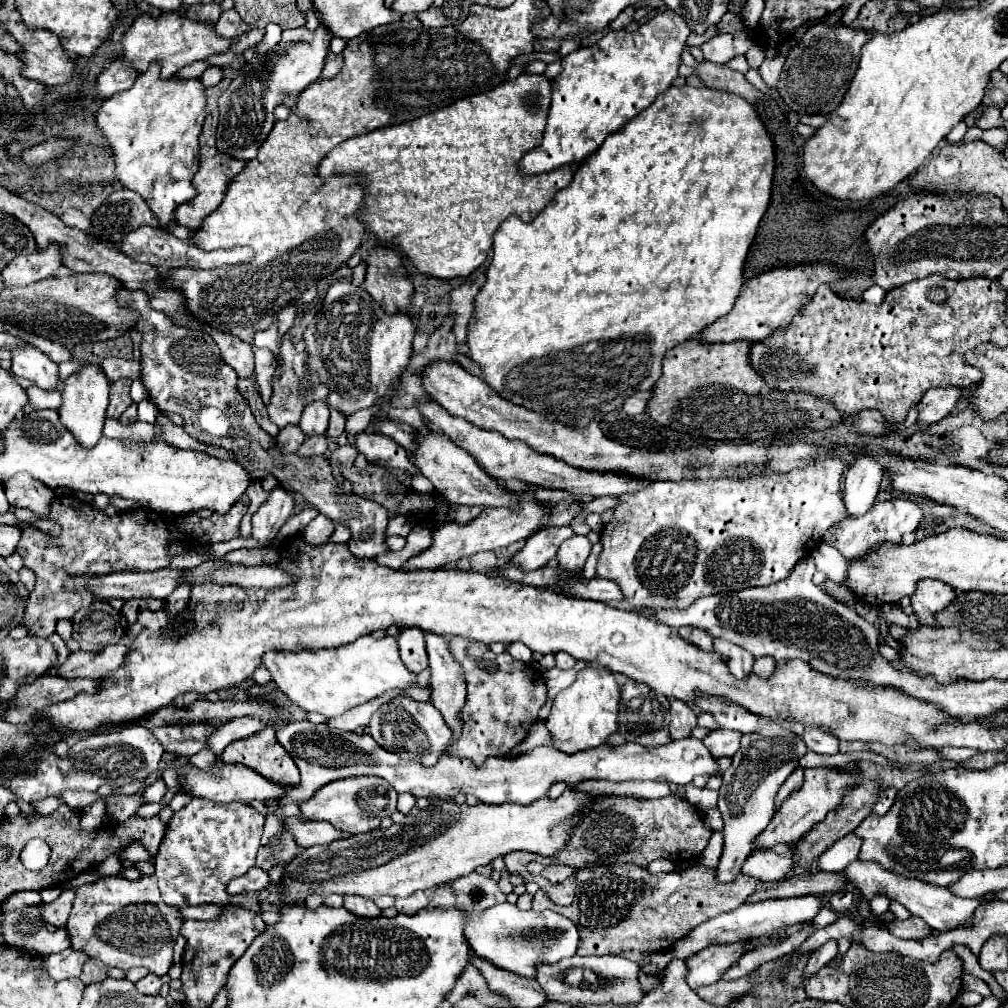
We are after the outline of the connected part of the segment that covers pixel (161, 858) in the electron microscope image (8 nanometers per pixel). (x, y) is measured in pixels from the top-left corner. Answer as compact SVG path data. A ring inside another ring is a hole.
M195 798L187 806L183 806L179 812L173 814L173 818L167 822L167 830L163 836L163 842L159 846L159 852L155 856L155 876L159 880L159 890L163 896L163 902L169 906L199 906L199 904L217 904L225 906L229 904L229 894L225 892L225 886L231 878L243 876L249 868L255 866L255 854L259 850L259 840L263 834L263 822L265 816L257 812L249 804L231 802L231 804L219 804Z

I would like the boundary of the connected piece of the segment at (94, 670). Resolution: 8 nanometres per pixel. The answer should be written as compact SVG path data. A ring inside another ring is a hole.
M123 634L117 644L105 646L103 650L73 652L63 666L51 668L49 674L63 678L103 678L107 672L117 670L123 664L127 650L131 650L131 642L135 642L135 638L131 638L131 634Z

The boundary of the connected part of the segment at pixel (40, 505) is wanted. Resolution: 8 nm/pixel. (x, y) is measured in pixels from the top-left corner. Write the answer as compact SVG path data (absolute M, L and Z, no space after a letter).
M21 474L15 478L9 478L5 484L5 496L13 508L27 508L41 520L49 518L51 502L55 498L55 492L43 482L31 478L31 474Z

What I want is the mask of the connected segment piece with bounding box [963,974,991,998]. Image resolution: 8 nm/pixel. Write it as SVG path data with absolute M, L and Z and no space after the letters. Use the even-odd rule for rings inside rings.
M965 974L963 976L963 988L965 990L971 990L971 992L979 992L983 998L991 996L991 988L983 980L979 980L979 978L971 976L971 974Z

